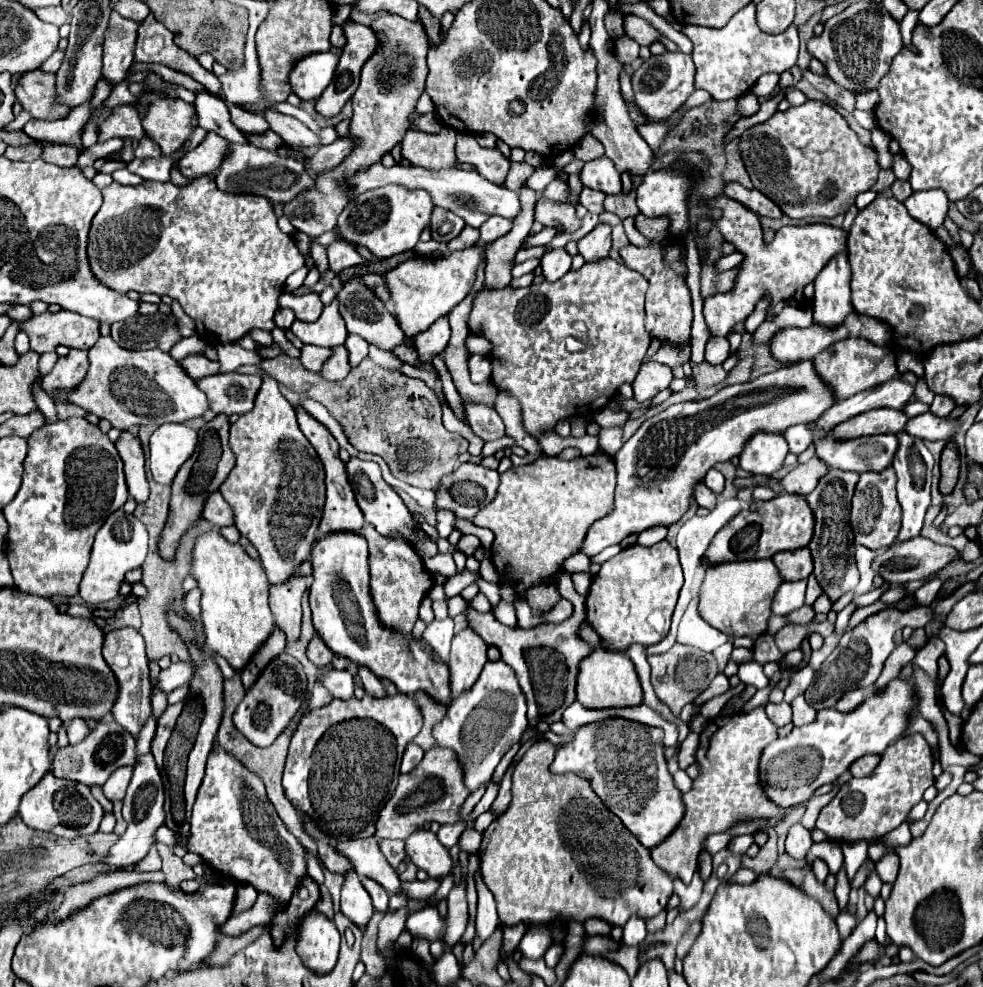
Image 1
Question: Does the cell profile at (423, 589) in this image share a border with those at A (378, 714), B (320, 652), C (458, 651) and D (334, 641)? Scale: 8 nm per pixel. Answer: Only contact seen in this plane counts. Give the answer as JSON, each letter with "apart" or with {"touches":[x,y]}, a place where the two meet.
{"A":"apart","B":"apart","C":"apart","D":{"touches":[371,595]}}

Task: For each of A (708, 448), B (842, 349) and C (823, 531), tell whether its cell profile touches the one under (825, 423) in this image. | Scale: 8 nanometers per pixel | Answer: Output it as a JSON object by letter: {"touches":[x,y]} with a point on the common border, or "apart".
{"A":{"touches":[823,413]},"B":{"touches":[867,389]},"C":"apart"}

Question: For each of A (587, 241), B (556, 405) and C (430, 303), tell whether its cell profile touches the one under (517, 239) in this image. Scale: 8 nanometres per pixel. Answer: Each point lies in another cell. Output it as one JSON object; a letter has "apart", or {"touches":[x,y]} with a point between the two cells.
{"A":"apart","B":{"touches":[496,287]},"C":{"touches":[485,252]}}

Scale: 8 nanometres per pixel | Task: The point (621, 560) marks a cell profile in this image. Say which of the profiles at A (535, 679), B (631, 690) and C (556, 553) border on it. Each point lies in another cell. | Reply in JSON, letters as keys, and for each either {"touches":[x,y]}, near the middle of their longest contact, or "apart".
{"A":{"touches":[585,607]},"B":{"touches":[611,649]},"C":"apart"}

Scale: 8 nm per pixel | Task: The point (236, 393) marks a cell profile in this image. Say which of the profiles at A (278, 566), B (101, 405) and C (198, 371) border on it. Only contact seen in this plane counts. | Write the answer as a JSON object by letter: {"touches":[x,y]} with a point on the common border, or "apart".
{"A":{"touches":[258,390]},"B":{"touches":[204,393]},"C":{"touches":[207,375]}}

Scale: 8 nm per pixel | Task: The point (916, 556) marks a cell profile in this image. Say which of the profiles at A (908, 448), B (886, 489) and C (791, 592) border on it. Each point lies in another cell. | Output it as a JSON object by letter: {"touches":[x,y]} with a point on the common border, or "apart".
{"A":{"touches":[908,539]},"B":{"touches":[888,546]},"C":"apart"}

